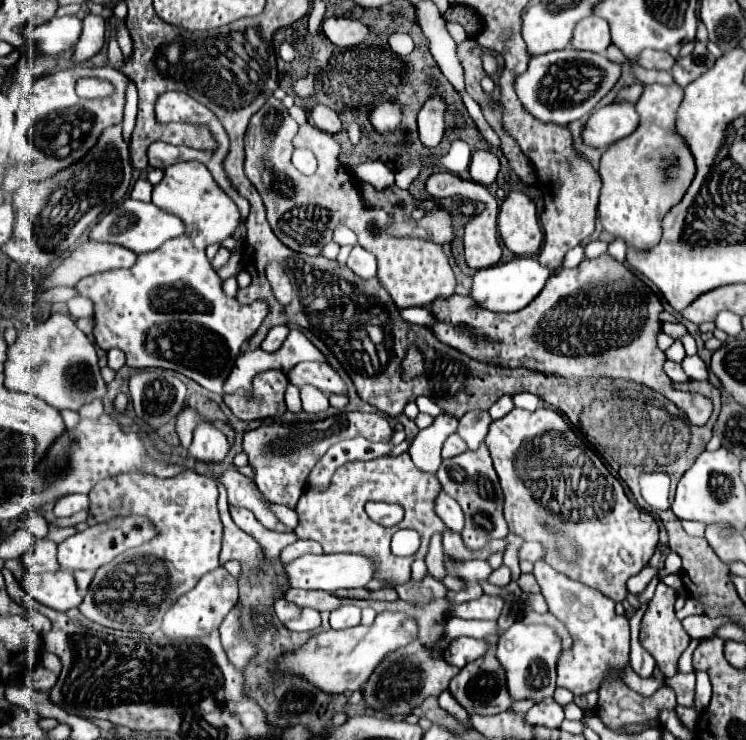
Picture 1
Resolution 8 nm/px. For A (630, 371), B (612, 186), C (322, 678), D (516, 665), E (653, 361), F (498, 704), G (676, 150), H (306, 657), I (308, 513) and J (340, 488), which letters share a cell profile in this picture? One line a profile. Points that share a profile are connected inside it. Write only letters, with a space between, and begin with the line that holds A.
A E
B G
C H
D
F
I J

